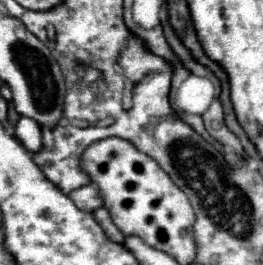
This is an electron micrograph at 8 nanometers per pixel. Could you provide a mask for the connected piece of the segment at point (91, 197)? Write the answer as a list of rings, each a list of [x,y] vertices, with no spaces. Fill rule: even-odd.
[[[87,184],[85,190],[73,190],[69,196],[77,204],[77,208],[83,208],[87,212],[93,212],[103,206],[103,200],[101,200],[95,184]]]

